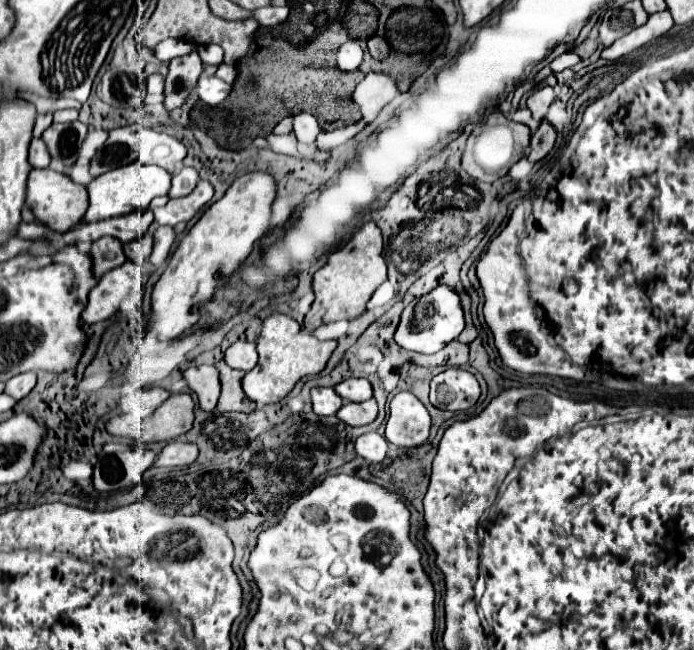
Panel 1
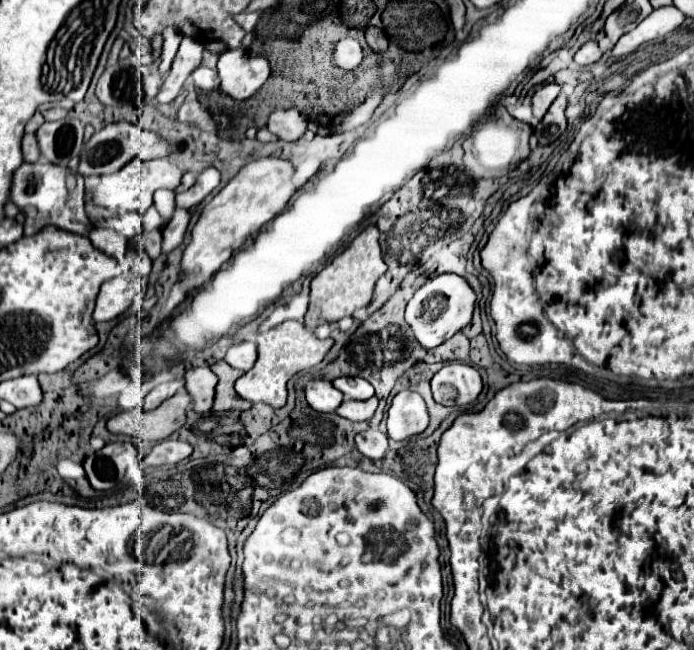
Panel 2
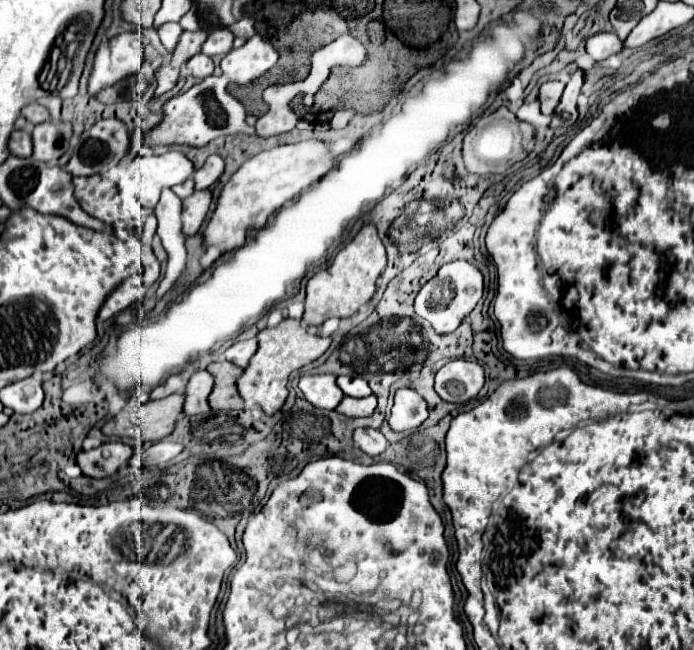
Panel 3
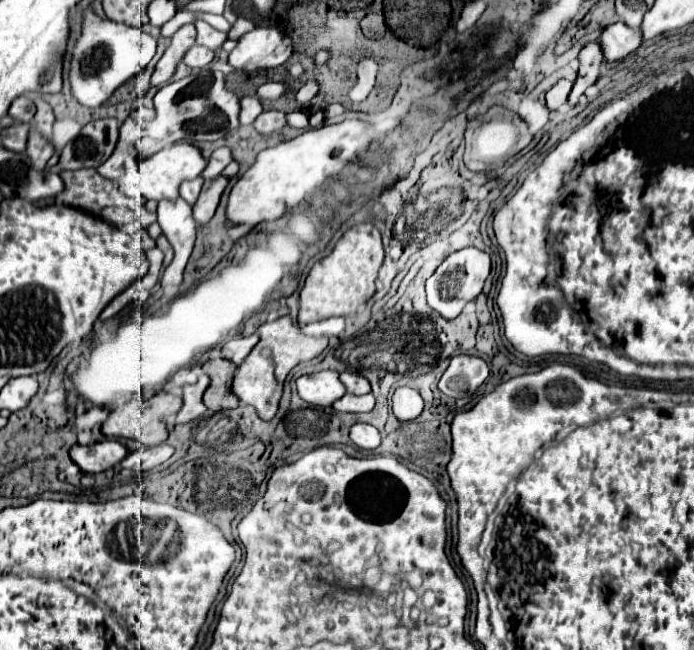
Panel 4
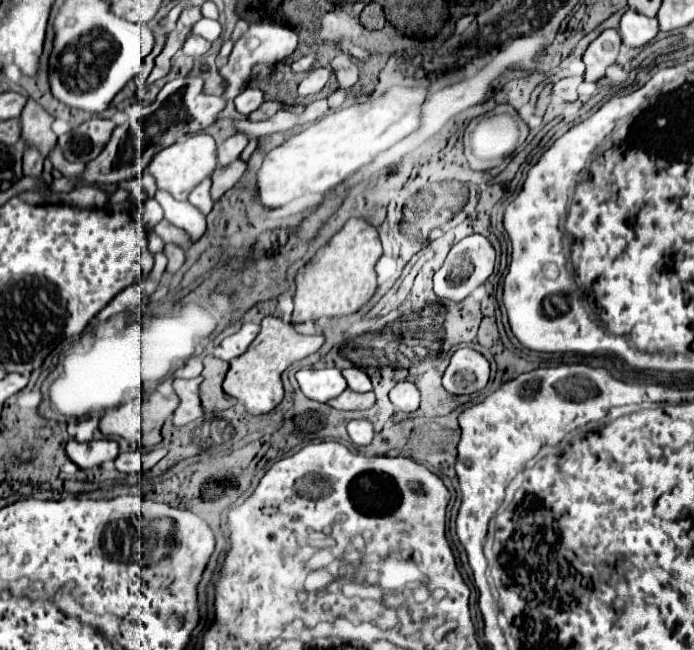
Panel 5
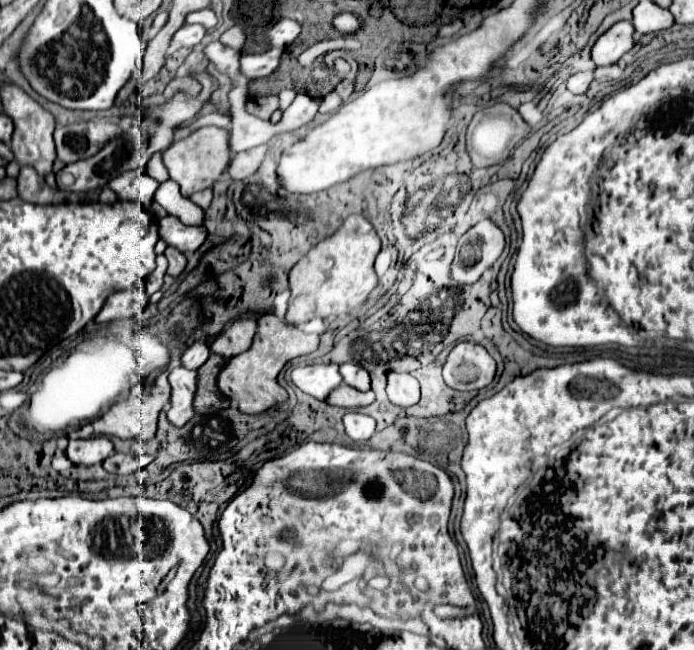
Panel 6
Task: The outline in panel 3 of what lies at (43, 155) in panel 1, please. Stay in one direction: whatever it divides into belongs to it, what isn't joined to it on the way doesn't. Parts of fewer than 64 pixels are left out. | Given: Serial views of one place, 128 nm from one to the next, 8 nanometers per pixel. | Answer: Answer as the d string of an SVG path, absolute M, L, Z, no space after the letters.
M14 130L8 138L8 150L14 156L28 158L32 154L32 138L26 130Z

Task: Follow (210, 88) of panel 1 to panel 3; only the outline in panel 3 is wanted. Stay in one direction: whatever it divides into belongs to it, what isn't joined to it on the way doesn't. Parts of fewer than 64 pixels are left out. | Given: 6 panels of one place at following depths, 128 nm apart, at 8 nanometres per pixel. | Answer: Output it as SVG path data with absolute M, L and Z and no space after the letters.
M202 52L196 54L196 56L192 56L186 64L188 64L188 70L192 72L192 76L198 78L198 80L202 80L204 76L210 76L214 72L212 58L206 56L206 54L202 54Z

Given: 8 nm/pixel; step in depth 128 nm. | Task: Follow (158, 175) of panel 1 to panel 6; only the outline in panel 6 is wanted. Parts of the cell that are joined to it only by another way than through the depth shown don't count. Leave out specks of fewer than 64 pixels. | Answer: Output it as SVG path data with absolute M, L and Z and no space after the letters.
M204 126L194 130L190 136L180 138L170 144L162 152L164 166L168 168L168 174L174 182L180 184L180 190L184 196L192 196L192 192L210 188L228 168L230 164L230 148L228 148L228 136L230 132L218 126Z

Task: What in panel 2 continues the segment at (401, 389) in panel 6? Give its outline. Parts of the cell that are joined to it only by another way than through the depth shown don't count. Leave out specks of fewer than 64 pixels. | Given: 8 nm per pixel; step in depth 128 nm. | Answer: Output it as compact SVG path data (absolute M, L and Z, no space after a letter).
M412 390L398 392L388 410L386 424L388 436L398 442L424 432L428 426L428 412L422 396Z

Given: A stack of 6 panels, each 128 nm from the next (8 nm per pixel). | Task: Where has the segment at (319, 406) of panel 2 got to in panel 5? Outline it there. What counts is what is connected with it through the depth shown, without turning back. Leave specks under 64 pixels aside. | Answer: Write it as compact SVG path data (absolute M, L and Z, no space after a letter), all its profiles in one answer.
M304 368L296 372L296 380L300 390L316 402L328 402L330 398L336 398L346 390L346 380L338 368L324 370Z

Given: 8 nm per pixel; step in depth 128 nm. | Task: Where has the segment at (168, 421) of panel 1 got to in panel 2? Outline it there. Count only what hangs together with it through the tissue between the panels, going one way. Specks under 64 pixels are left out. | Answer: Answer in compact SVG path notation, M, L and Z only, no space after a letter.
M176 392L154 410L130 410L112 416L106 422L108 432L126 434L146 442L158 442L168 438L186 422L186 408L190 406L188 392Z

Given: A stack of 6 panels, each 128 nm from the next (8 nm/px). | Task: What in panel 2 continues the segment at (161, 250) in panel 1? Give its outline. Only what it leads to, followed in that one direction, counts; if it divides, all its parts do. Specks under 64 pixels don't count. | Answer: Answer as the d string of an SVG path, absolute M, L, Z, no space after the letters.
M178 208L174 212L174 218L170 220L170 224L164 228L162 232L162 254L168 254L172 252L176 246L182 244L184 240L184 234L188 230L188 224L190 224L190 218L192 218L192 212L186 210L186 208Z

